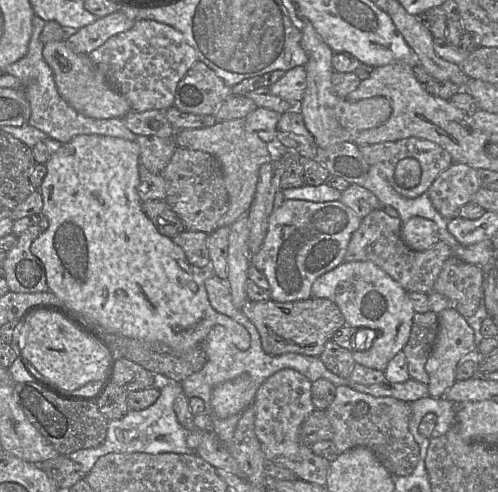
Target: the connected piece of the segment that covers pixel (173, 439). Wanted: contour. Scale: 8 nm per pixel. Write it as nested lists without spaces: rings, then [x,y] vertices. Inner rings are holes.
[[[161,380],[159,382],[160,395],[156,402],[144,410],[131,411],[121,419],[110,420],[108,423],[106,438],[104,442],[96,448],[80,449],[68,455],[68,457],[81,465],[82,470],[87,475],[96,461],[109,453],[177,453],[196,454],[196,449],[187,445],[187,435],[189,432],[183,428],[177,420],[174,411],[176,397],[183,392],[180,382],[174,380]],[[124,431],[135,432],[136,435],[130,441],[122,441]]]

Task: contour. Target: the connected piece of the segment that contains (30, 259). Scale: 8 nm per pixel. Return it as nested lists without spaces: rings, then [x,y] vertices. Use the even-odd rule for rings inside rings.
[[[39,225],[30,226],[19,235],[17,244],[7,252],[3,268],[10,291],[16,293],[50,291],[45,267],[31,251],[33,241],[42,232]]]

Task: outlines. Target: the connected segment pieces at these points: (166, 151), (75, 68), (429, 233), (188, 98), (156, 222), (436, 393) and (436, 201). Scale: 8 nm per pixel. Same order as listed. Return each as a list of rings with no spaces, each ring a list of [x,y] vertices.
[[[138,135],[135,142],[140,148],[140,164],[155,174],[159,174],[168,165],[177,147],[173,137]]]
[[[65,41],[44,44],[43,57],[50,66],[59,95],[77,112],[94,119],[123,118],[132,112],[130,102],[107,82],[88,55],[69,49]]]
[[[412,217],[402,224],[402,238],[415,251],[430,249],[440,241],[437,225],[423,217]]]
[[[197,60],[179,81],[173,105],[199,116],[211,115],[231,94],[231,88],[205,63]]]
[[[145,200],[141,207],[160,234],[173,238],[185,230],[183,220],[171,210],[165,200]]]
[[[447,308],[438,314],[439,330],[425,365],[426,372],[429,376],[429,395],[434,398],[444,398],[445,393],[456,382],[456,369],[458,364],[465,358],[473,355],[476,350],[474,341],[474,331],[469,326],[460,313],[453,308]]]
[[[453,163],[432,183],[427,193],[435,209],[447,220],[458,217],[459,209],[481,188],[477,170]]]

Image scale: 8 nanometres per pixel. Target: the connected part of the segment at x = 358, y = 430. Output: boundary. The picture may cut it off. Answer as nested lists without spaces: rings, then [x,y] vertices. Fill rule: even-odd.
[[[338,386],[333,402],[325,410],[333,431],[332,441],[339,453],[358,446],[367,447],[392,475],[408,476],[416,468],[420,456],[419,446],[409,430],[410,404]]]

